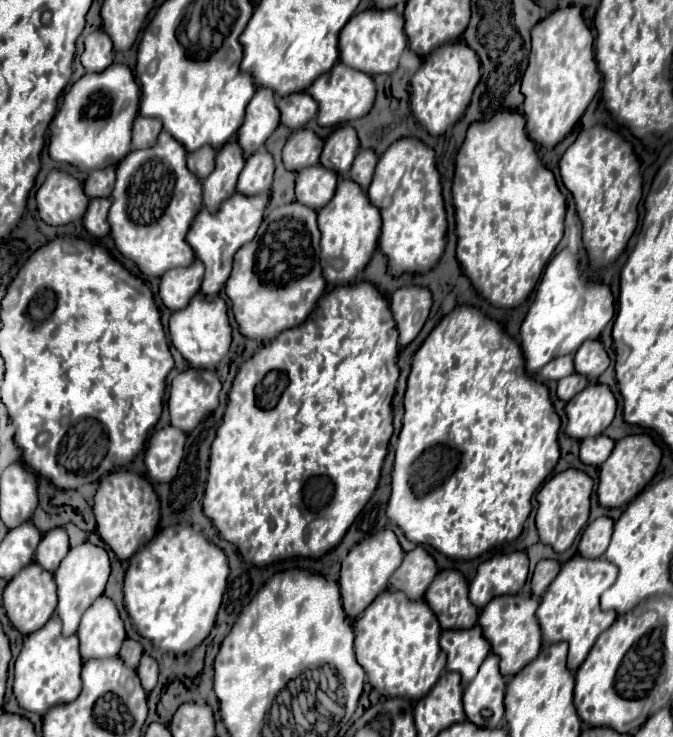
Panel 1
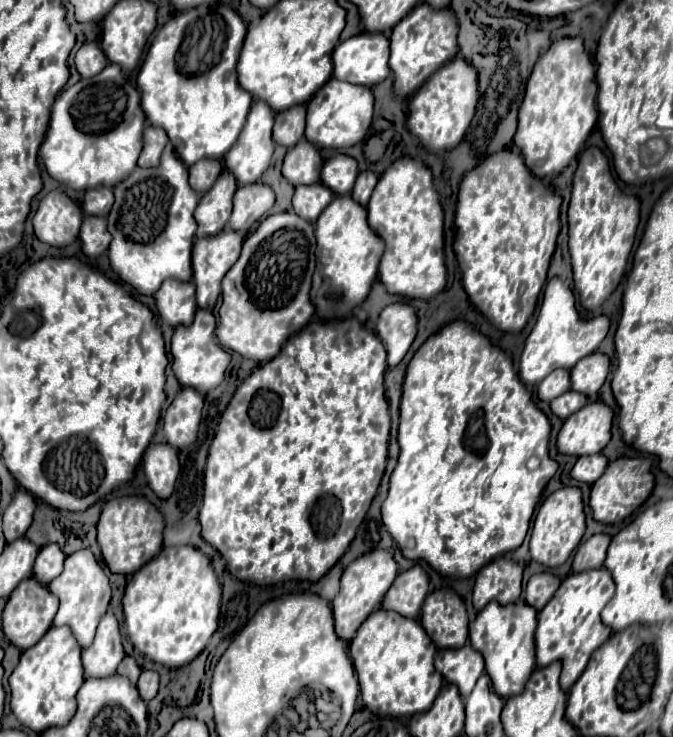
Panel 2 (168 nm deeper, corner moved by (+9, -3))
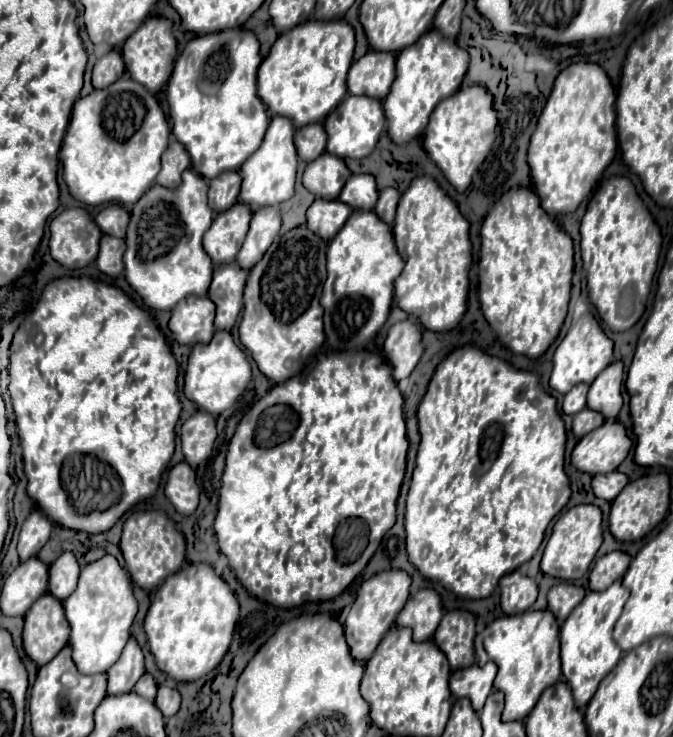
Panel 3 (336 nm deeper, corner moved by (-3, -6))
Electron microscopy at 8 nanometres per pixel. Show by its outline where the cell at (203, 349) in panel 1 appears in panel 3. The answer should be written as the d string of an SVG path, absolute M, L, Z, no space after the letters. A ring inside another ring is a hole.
M216 332L210 344L196 344L192 348L186 368L184 394L198 406L198 410L204 410L218 418L224 410L236 404L236 400L248 386L250 376L252 376L250 362L246 354L236 346L236 342L232 344L230 332Z

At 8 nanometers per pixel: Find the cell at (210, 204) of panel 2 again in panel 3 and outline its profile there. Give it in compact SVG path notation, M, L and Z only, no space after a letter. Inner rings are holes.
M238 202L230 210L218 214L204 234L204 250L214 266L232 264L246 238L250 224L250 210L246 204Z

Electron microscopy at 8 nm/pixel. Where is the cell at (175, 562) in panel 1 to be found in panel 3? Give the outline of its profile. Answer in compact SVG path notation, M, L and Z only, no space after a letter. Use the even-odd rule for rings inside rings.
M186 564L154 594L144 620L156 666L176 682L194 682L224 658L238 622L238 600L208 564Z

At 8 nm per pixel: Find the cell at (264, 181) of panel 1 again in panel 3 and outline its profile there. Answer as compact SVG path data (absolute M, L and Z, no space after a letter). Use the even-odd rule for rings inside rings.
M258 208L252 216L248 236L236 258L238 266L244 270L252 270L252 266L256 266L256 262L260 262L260 258L264 256L264 250L272 246L278 232L280 232L278 208Z

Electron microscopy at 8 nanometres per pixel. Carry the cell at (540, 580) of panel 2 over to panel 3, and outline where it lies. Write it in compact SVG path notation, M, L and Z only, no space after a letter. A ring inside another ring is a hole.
M558 584L548 592L548 610L562 624L568 618L568 614L584 600L584 596L586 596L586 590L582 586Z

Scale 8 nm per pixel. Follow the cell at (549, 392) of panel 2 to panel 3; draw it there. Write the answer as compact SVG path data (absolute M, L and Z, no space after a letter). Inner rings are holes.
M578 384L578 386L574 386L574 388L564 396L562 410L564 410L568 416L578 414L580 410L586 408L586 394L588 394L588 384Z

